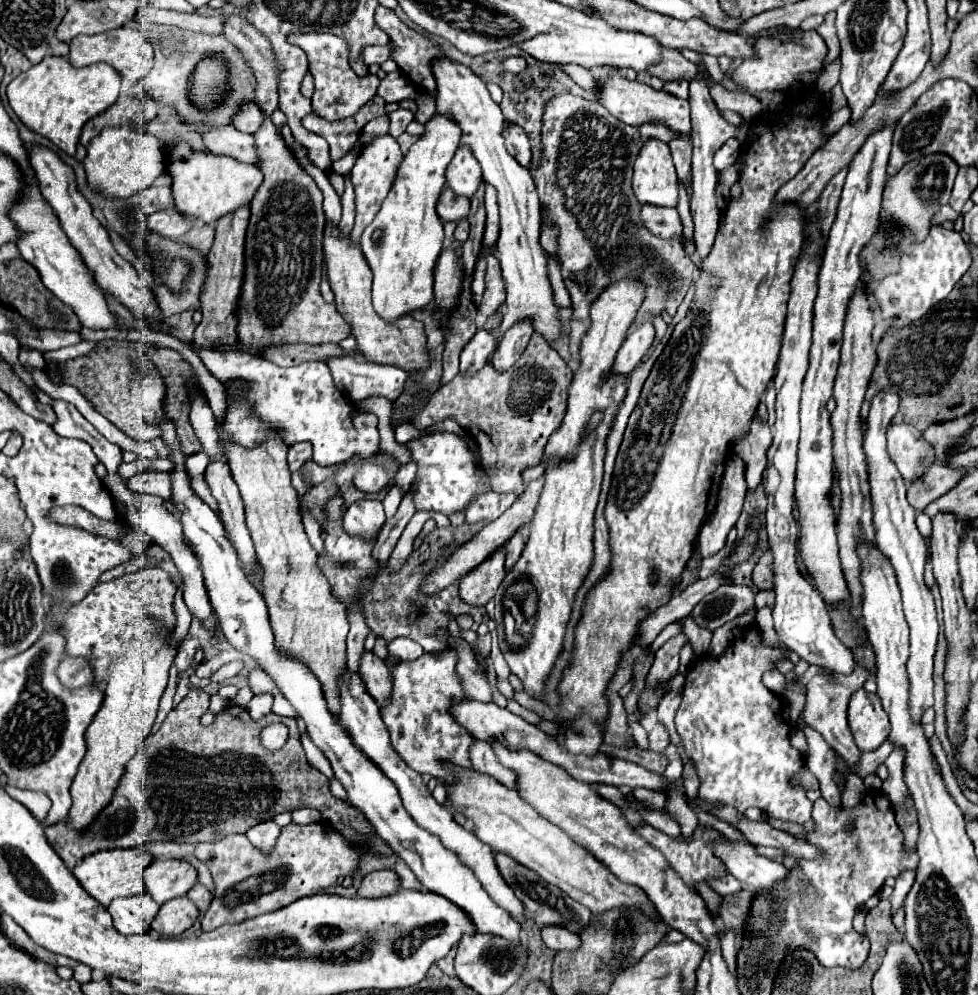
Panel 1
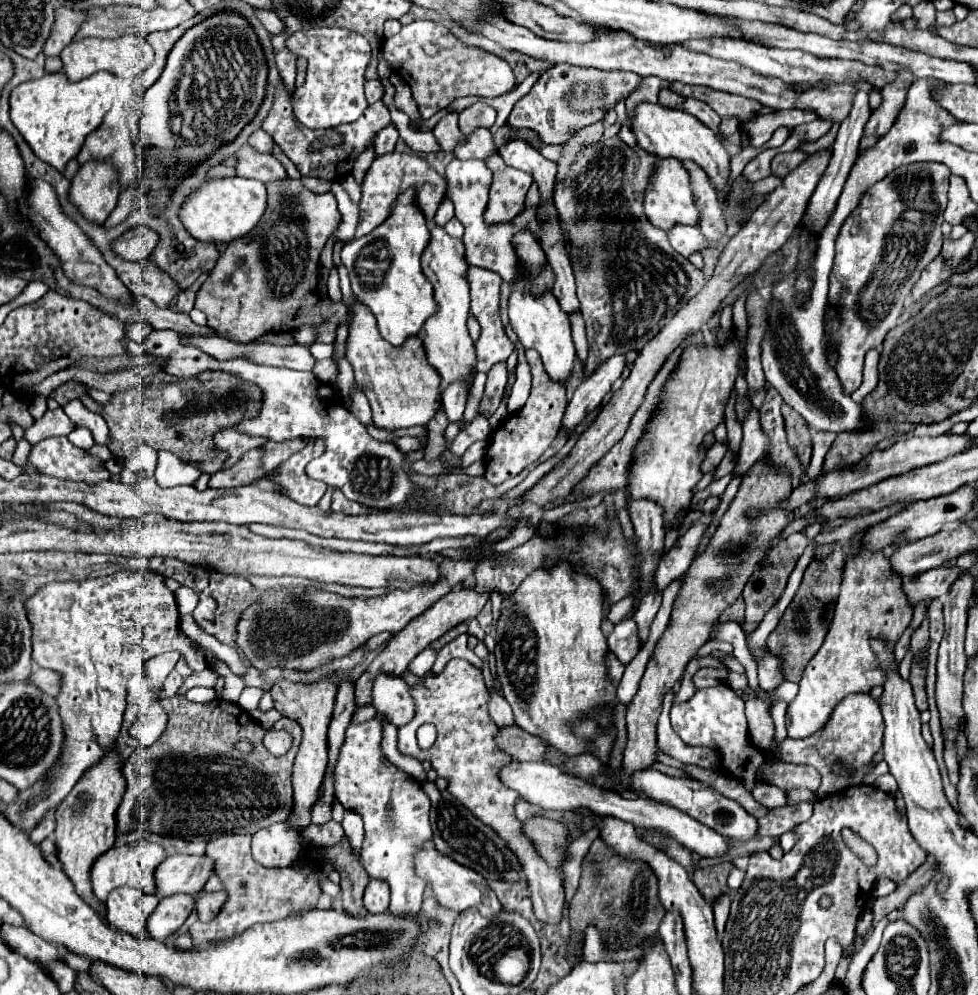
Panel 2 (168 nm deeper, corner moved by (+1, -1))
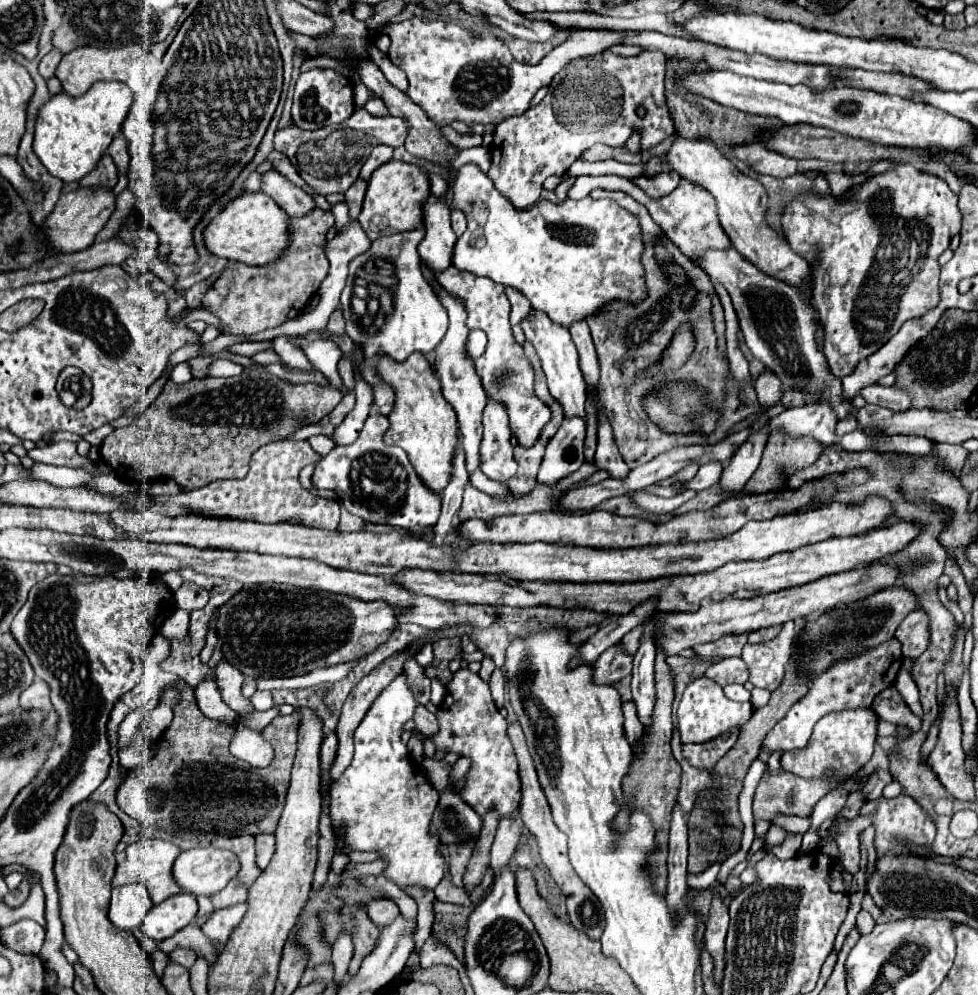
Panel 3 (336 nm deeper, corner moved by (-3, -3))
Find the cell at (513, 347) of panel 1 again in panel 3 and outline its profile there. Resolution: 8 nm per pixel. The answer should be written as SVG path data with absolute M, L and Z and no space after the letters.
M487 399L483 411L483 441L479 449L479 467L481 471L493 479L505 483L517 469L513 459L511 431L507 427L507 411L497 401Z

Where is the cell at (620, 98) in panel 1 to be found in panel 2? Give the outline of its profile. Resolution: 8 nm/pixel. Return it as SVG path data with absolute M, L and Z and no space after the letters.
M641 103L635 109L635 119L631 121L631 129L637 137L639 147L643 147L647 153L653 153L657 159L673 157L679 161L689 159L697 163L707 173L713 189L723 195L723 201L729 201L729 195L731 195L729 153L725 151L717 135L709 127L705 127L699 119L695 119L693 115L681 109L661 107L659 103Z

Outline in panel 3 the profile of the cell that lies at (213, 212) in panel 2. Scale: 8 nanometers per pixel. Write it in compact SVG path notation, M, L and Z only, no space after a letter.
M245 191L239 197L231 199L219 215L203 229L203 239L207 249L213 255L241 261L247 265L265 265L279 257L279 253L287 247L287 213L279 209L279 205L267 197L265 193Z

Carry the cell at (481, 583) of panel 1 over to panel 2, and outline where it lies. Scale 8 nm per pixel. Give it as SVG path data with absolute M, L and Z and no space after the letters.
M467 587L467 591L455 591L453 589L447 595L443 595L433 607L429 607L425 613L415 617L403 631L395 633L393 639L385 645L385 649L373 659L373 663L365 669L365 673L355 681L355 707L363 707L363 705L371 705L373 703L371 701L371 687L373 687L373 681L375 681L377 675L385 673L385 675L401 677L407 671L409 663L415 659L417 653L421 653L425 647L429 647L435 639L445 635L455 625L477 617L487 601L489 601L489 593L477 593L475 587Z

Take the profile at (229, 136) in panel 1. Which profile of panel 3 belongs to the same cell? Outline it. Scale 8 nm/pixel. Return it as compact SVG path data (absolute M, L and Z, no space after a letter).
M277 169L261 173L261 191L293 217L301 217L315 207L313 199L301 187L287 181L287 177L283 177Z

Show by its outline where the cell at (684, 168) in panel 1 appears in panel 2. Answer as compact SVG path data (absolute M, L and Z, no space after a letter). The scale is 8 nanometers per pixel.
M691 161L683 163L689 169L691 175L691 189L697 201L697 207L701 211L701 233L711 239L711 241L719 241L725 235L727 223L721 211L721 203L717 199L717 193L713 191L713 187L707 183L707 175L703 175L703 169L697 167Z

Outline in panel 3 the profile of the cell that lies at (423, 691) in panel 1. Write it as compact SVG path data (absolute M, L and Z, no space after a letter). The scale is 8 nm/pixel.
M465 667L453 673L447 683L447 695L443 699L443 707L437 711L439 733L423 735L411 731L413 737L419 737L421 743L431 741L435 751L457 753L459 757L469 757L471 767L465 775L465 785L461 789L461 797L467 805L471 805L479 817L485 817L491 809L497 811L499 819L513 815L517 811L521 799L521 785L517 775L517 761L511 749L511 741L507 739L507 719L499 713L495 701L491 699L489 685Z

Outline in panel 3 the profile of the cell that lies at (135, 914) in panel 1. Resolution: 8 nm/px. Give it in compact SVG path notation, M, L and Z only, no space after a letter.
M139 883L123 885L113 889L111 905L109 905L109 919L119 929L131 931L143 923L143 917L153 907L153 901L147 889Z

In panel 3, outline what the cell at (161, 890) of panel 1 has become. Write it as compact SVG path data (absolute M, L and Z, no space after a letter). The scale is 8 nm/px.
M215 847L183 851L173 865L175 883L195 897L221 891L237 875L237 871L239 859L235 853Z

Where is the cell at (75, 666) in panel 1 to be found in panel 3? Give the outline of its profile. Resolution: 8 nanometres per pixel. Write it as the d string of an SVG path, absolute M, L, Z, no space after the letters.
M35 679L23 693L21 693L21 707L23 709L45 709L51 711L51 699L49 699L49 689L47 683L41 679Z

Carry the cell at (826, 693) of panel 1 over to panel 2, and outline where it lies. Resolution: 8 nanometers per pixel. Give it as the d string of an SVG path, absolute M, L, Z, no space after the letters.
M879 551L879 555L849 555L843 571L843 583L841 583L841 593L835 603L833 619L829 623L829 633L817 651L817 655L809 661L803 679L799 681L799 693L797 697L789 703L787 707L787 735L791 739L805 739L807 735L813 735L827 723L831 717L831 711L837 707L837 703L851 695L851 693L869 693L871 687L883 685L887 679L885 669L881 667L877 655L871 651L869 641L871 639L883 639L885 643L897 643L901 633L907 629L913 617L913 609L909 607L903 591L901 591L901 579L891 579L887 575L887 557Z

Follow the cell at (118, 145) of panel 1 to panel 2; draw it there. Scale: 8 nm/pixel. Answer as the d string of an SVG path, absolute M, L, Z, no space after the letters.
M87 163L71 181L69 201L93 223L103 223L115 209L119 197L117 171L109 163Z

